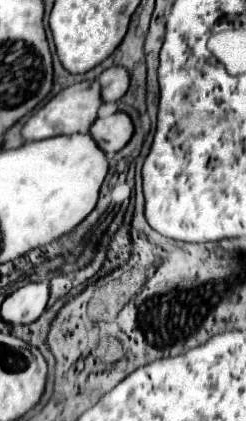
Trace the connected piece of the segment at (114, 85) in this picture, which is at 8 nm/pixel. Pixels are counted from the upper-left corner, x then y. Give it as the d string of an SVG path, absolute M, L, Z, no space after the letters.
M113 66L113 68L105 70L99 76L99 84L101 84L101 98L103 98L103 102L115 102L129 88L129 74L121 66Z

